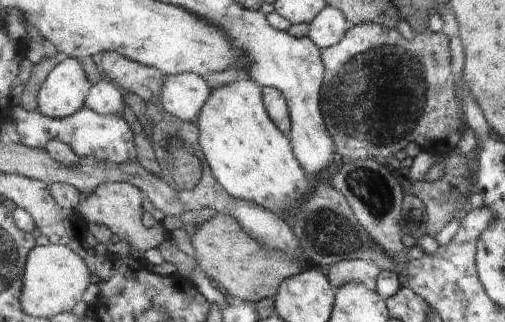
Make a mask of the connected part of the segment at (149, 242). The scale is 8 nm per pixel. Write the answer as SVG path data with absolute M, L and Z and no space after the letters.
M127 182L104 183L103 185L100 185L100 187L98 187L98 189L96 189L96 191L94 191L94 193L85 196L84 203L82 205L80 205L79 209L84 216L84 219L88 223L98 223L98 224L108 225L108 227L110 227L110 230L112 231L112 233L114 233L114 235L118 236L120 238L120 240L128 241L128 244L135 251L135 257L136 257L136 255L138 255L138 254L136 254L136 252L138 252L139 254L143 254L143 252L145 253L146 251L148 251L152 248L158 249L160 247L160 245L162 245L162 243L164 243L164 241L166 241L169 238L168 231L160 224L157 226L154 226L150 229L148 229L148 227L146 227L146 225L144 225L144 221L142 221L142 217L144 217L144 199L145 198L146 198L146 194L142 190L140 190L138 187L136 187L136 185L131 185L130 183L127 183Z

